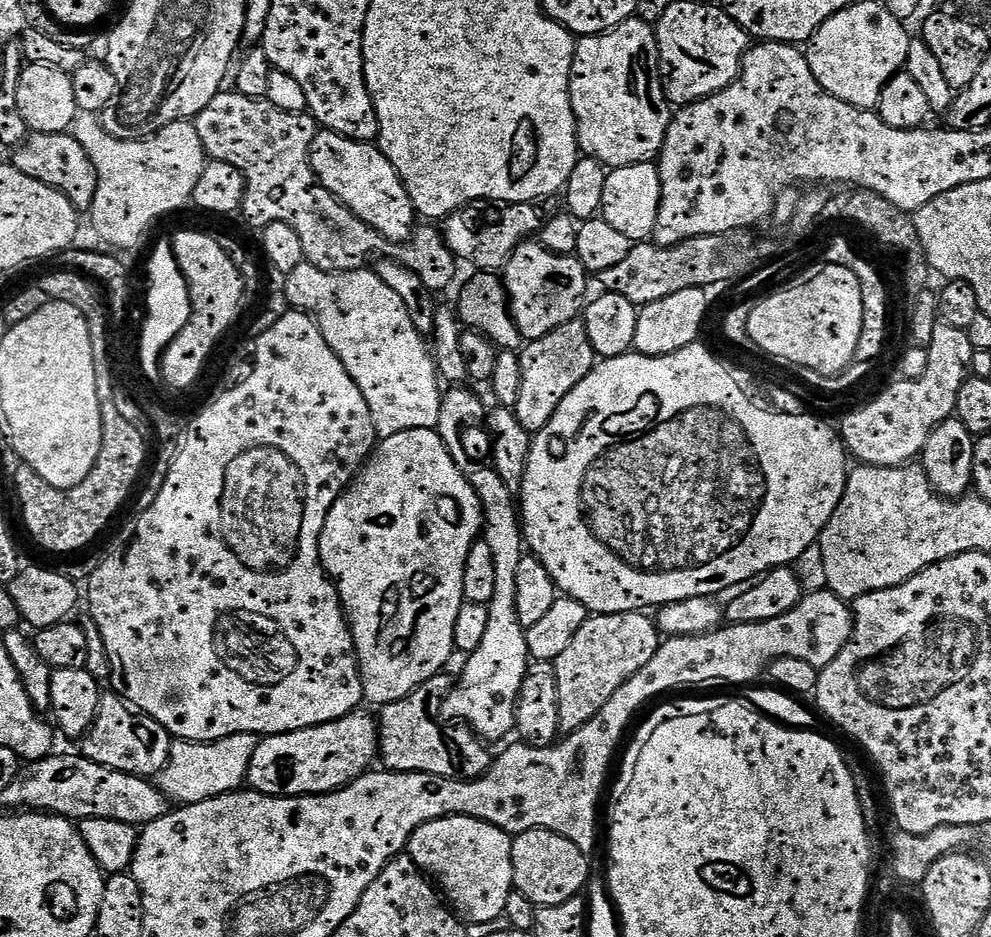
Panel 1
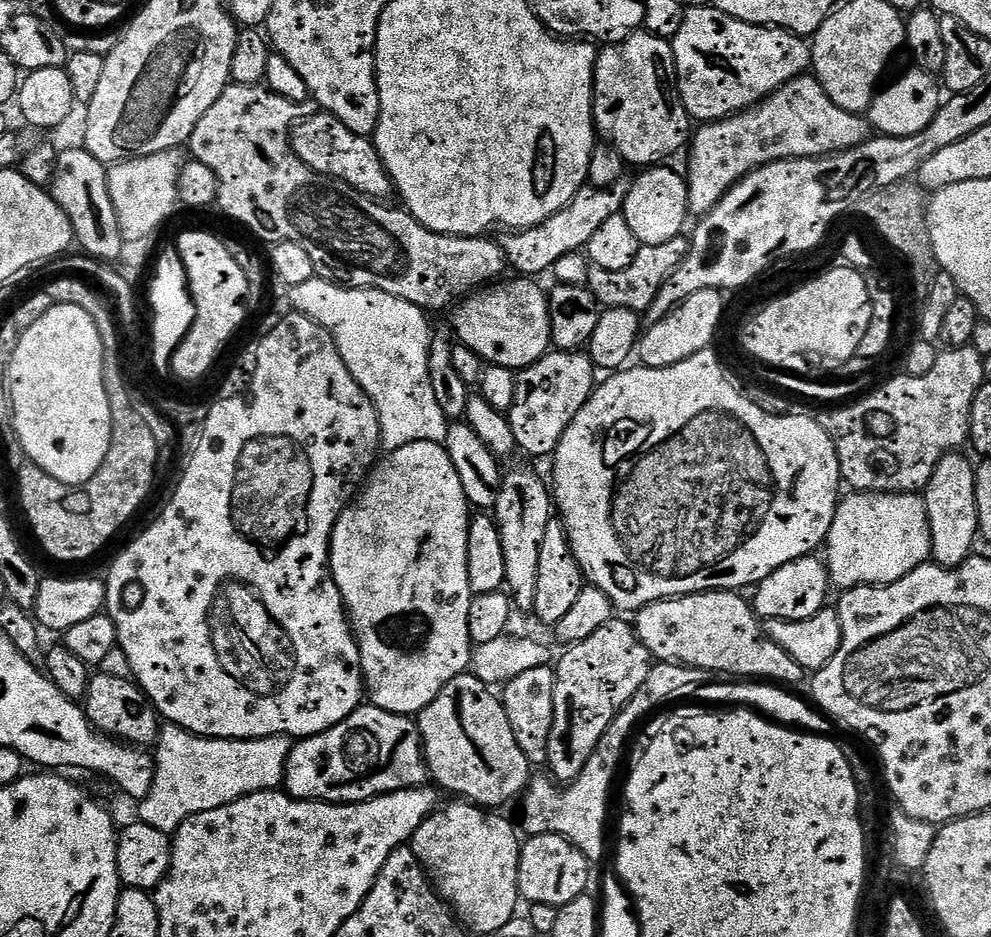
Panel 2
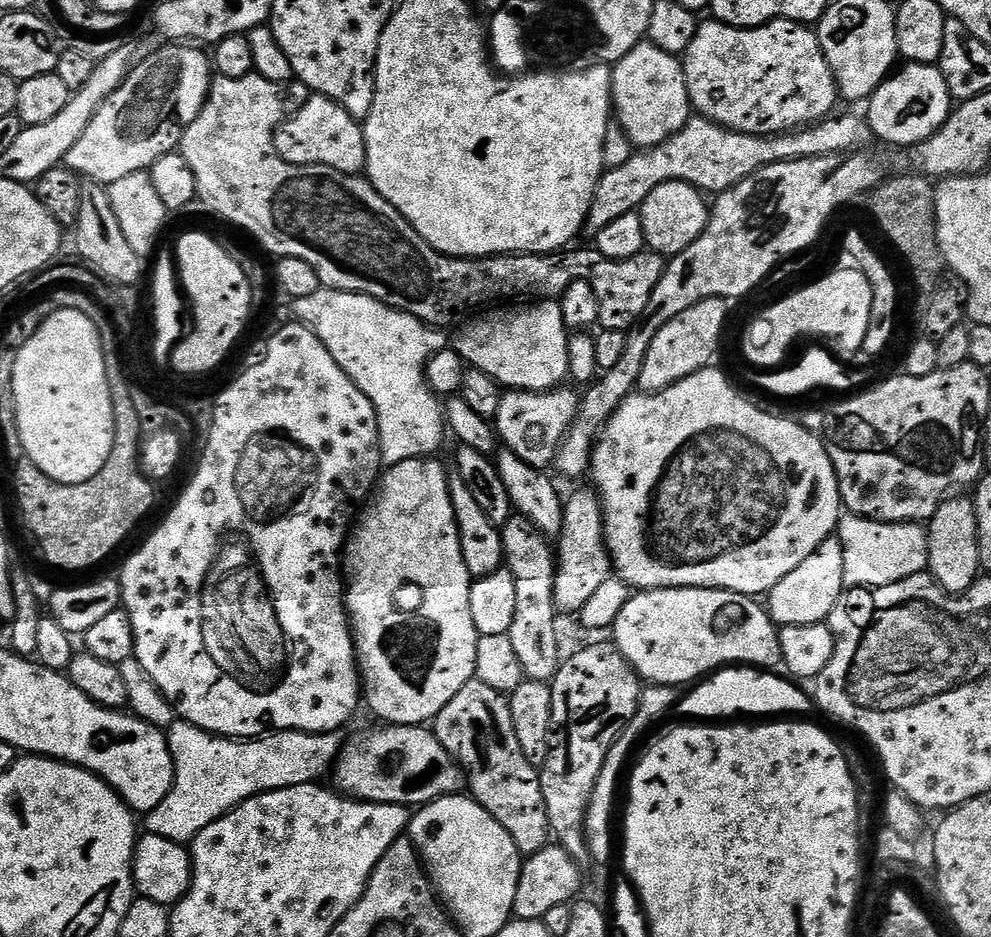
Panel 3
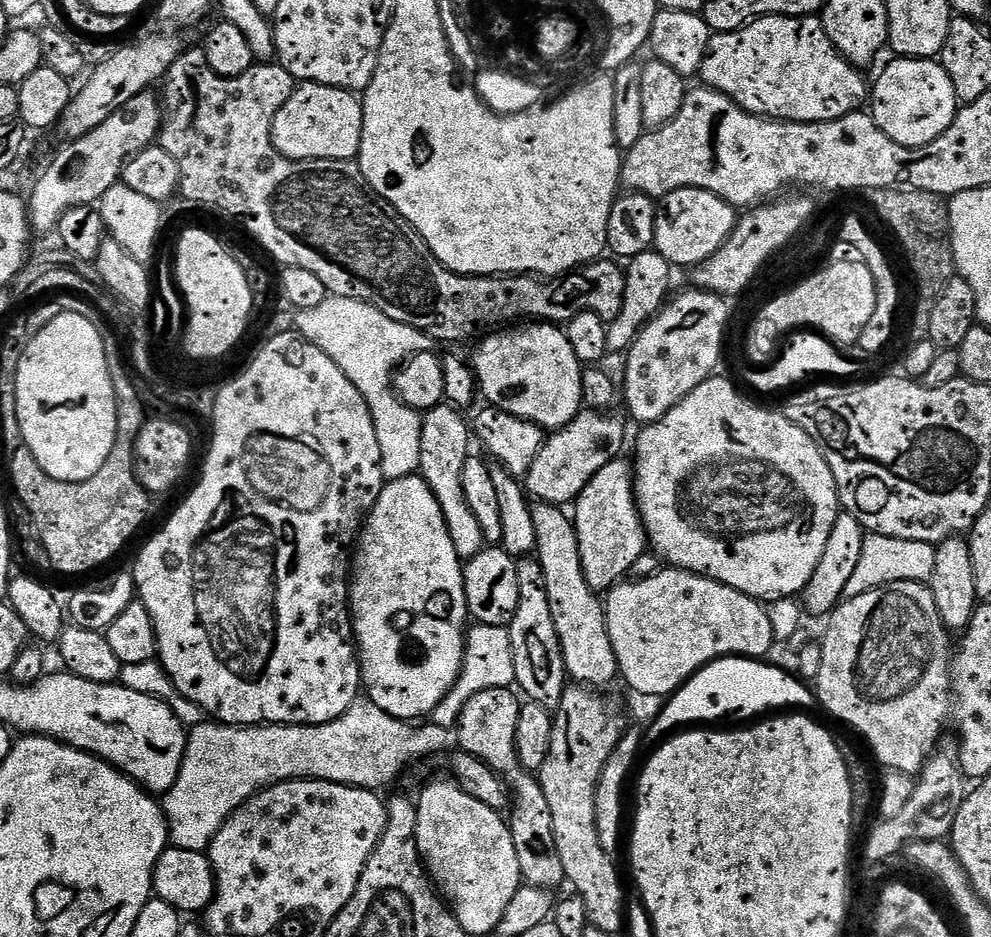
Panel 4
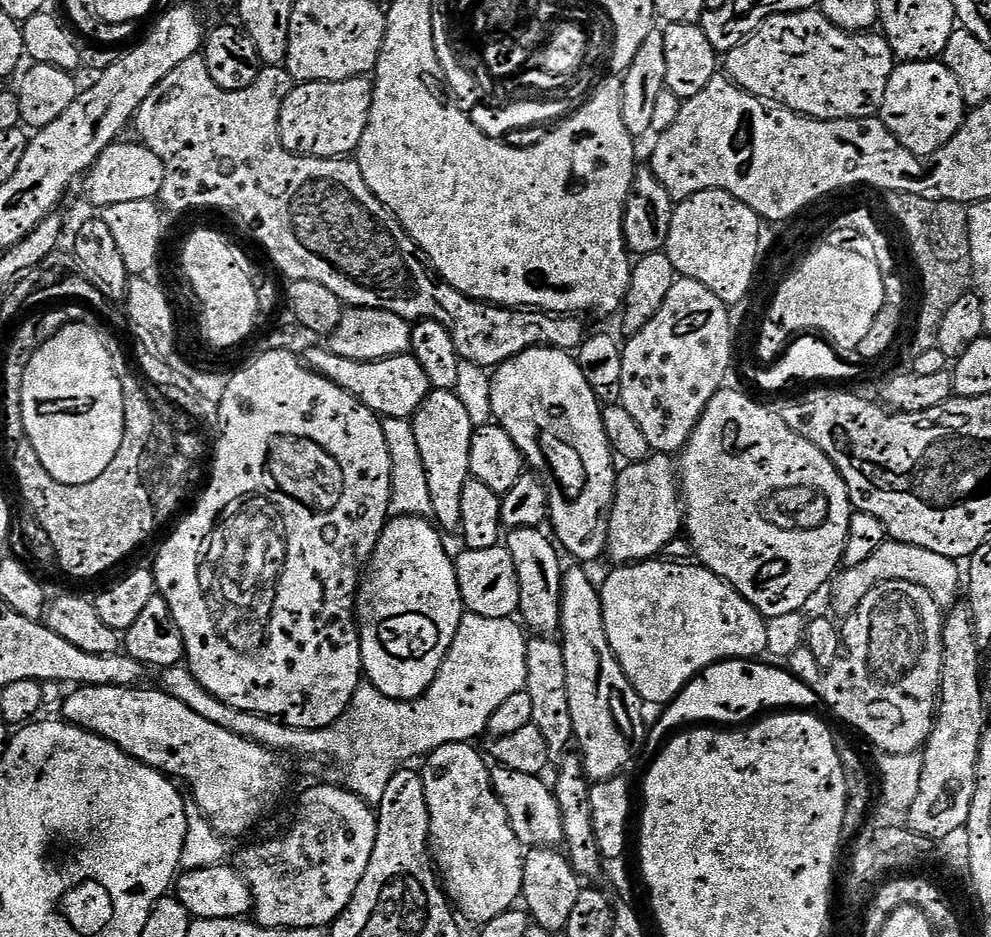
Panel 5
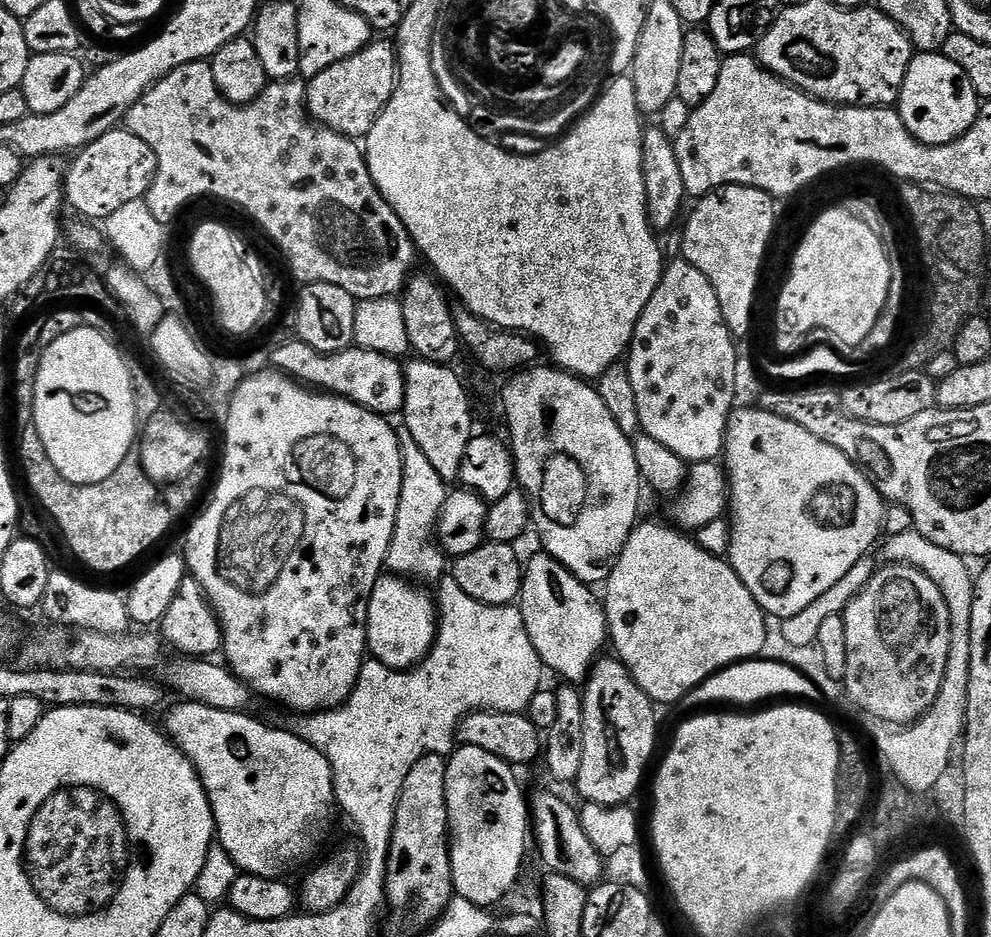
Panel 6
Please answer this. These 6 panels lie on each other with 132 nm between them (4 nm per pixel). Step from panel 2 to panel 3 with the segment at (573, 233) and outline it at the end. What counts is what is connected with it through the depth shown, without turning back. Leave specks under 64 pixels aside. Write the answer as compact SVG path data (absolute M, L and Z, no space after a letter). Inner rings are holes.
M839 116L822 120L795 134L779 136L743 136L740 132L729 132L712 120L689 119L688 125L666 142L633 151L632 157L622 162L622 166L605 171L596 187L596 199L592 201L583 231L589 232L589 237L596 237L605 226L610 226L610 222L622 218L622 214L637 211L650 190L662 186L662 182L681 180L705 194L719 194L771 164L860 150L867 145L864 144L867 140L873 139L872 129L861 117L859 120L856 116Z

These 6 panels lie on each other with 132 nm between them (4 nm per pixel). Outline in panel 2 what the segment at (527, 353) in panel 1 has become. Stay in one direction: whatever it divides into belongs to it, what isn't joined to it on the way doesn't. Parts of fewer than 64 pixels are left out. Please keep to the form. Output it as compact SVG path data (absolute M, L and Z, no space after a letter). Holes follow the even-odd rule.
M549 350L529 368L516 372L514 402L507 412L508 424L516 439L516 447L532 456L551 457L555 453L566 426L574 420L574 414L586 406L592 390L598 383L598 369L587 351L562 352Z

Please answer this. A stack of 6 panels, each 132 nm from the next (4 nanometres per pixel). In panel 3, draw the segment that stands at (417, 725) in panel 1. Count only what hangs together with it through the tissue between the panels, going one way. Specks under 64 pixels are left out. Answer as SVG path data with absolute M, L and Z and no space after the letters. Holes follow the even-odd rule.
M473 678L466 682L466 686L462 686L462 690L458 690L458 694L454 694L454 698L450 698L450 702L446 702L442 711L437 713L434 731L442 746L446 746L448 753L464 769L472 799L480 803L506 829L510 838L514 838L521 857L530 857L538 850L549 847L550 829L546 802L542 798L540 772L537 765L526 762L526 754L522 754L522 746L518 746L518 734L514 734L514 718L510 718L508 696L494 690L479 678Z

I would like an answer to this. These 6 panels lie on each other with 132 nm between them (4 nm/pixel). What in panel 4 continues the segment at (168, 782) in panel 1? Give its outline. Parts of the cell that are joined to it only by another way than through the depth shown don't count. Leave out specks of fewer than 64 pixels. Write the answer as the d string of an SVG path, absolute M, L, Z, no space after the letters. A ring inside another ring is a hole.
M358 698L349 706L346 714L324 724L233 726L205 722L195 725L187 733L188 744L184 748L178 778L162 800L164 815L168 818L171 843L182 850L204 852L212 845L212 840L220 827L245 802L271 784L280 784L288 780L315 779L376 792L394 781L410 760L418 760L444 750L455 751L459 747L460 731L457 727L423 724L399 720L386 714L386 710L382 710L382 706L378 706L373 700Z

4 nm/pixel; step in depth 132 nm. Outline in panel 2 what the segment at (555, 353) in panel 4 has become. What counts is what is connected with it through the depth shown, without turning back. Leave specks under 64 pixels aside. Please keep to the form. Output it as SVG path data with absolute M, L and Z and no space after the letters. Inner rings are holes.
M532 280L493 282L461 299L451 309L450 327L459 343L470 346L485 365L519 370L529 368L550 350L550 300Z

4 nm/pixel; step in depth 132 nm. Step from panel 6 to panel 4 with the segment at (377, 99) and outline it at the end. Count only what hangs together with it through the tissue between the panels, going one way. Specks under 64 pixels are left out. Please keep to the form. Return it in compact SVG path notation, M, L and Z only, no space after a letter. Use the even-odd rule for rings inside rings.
M304 82L274 114L272 141L278 154L291 160L356 160L362 146L363 121L364 102L357 93Z

